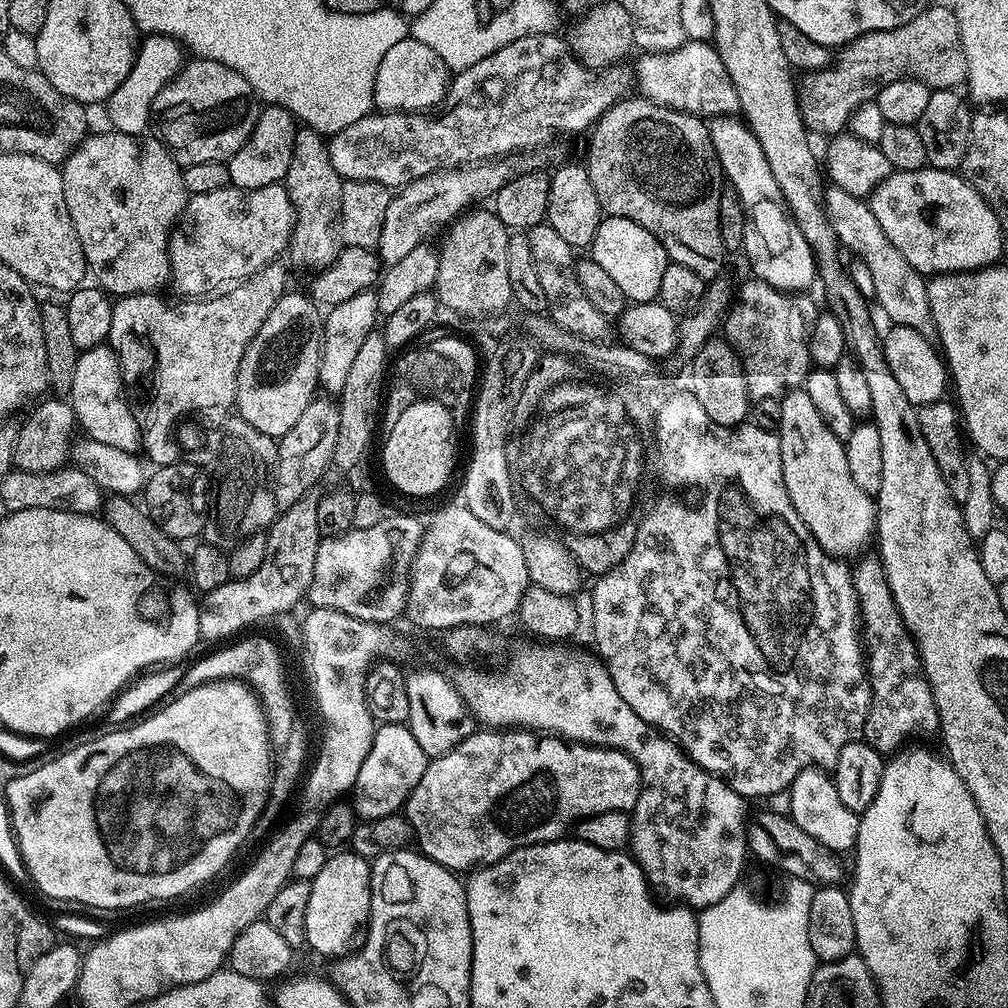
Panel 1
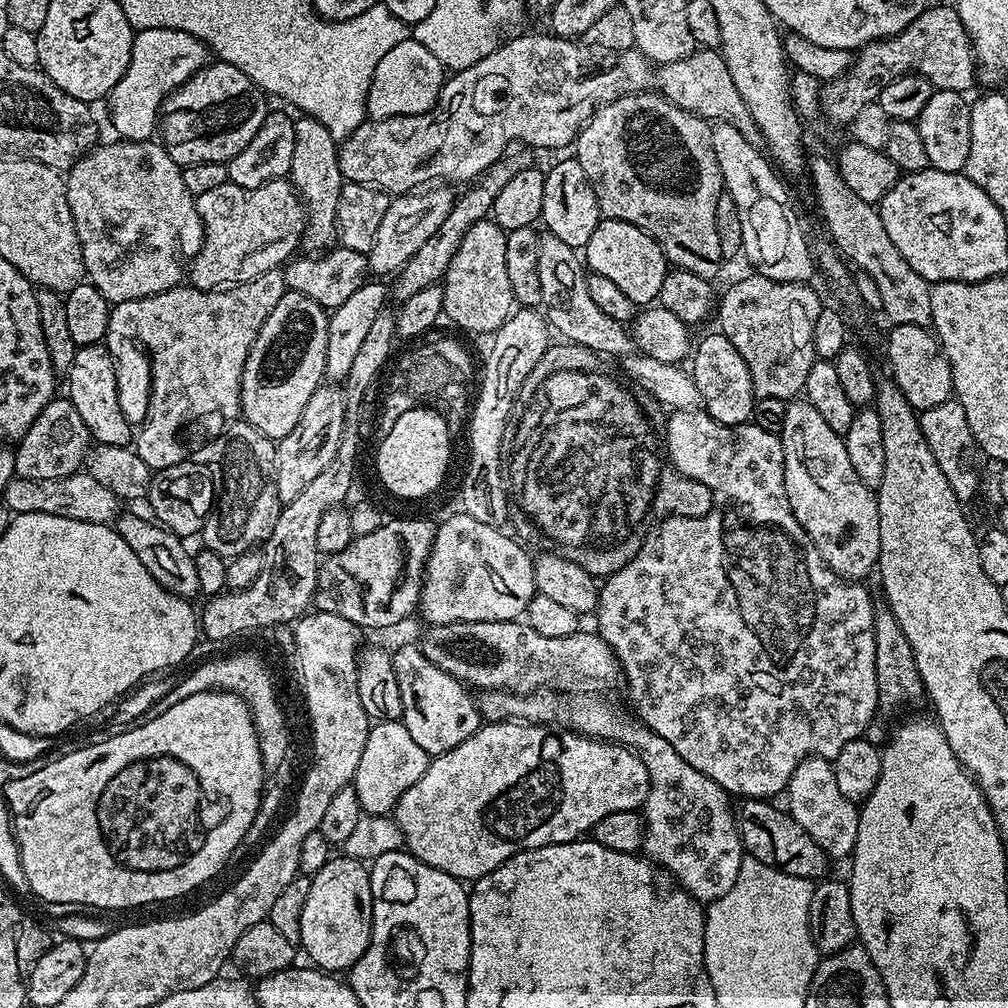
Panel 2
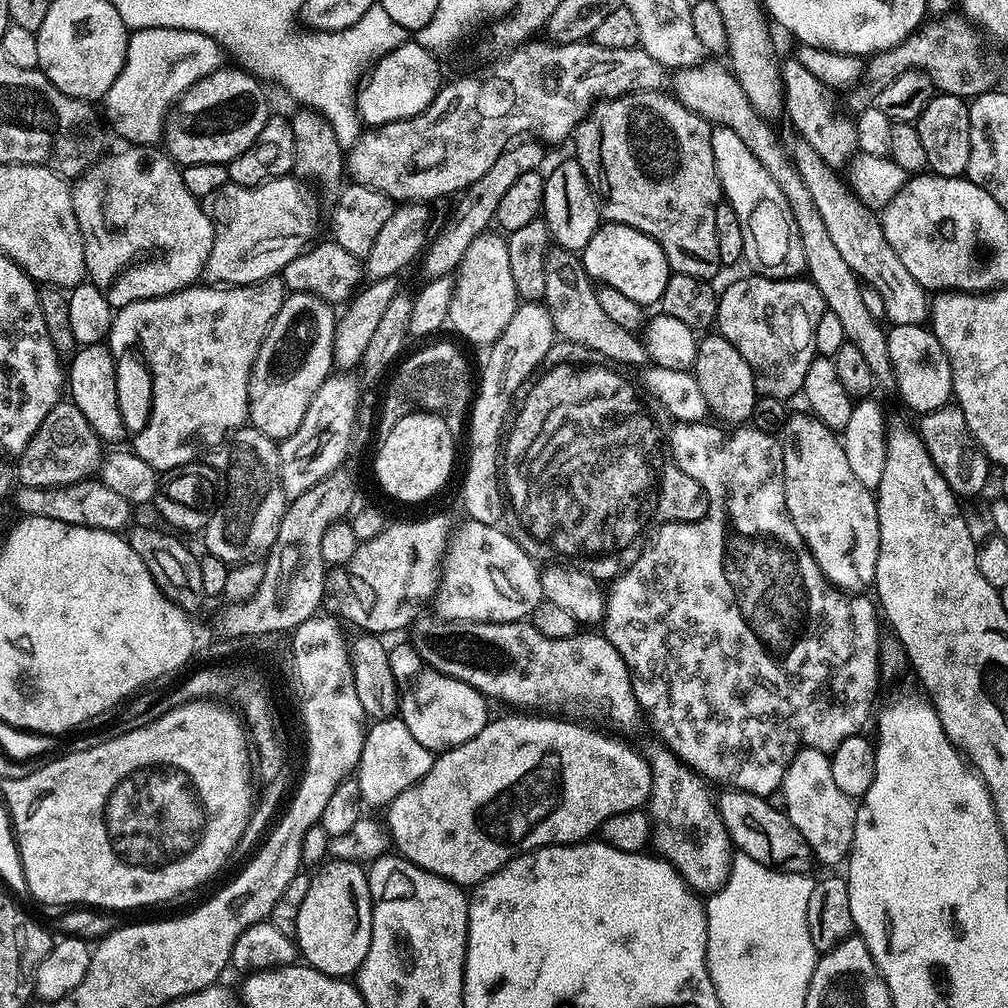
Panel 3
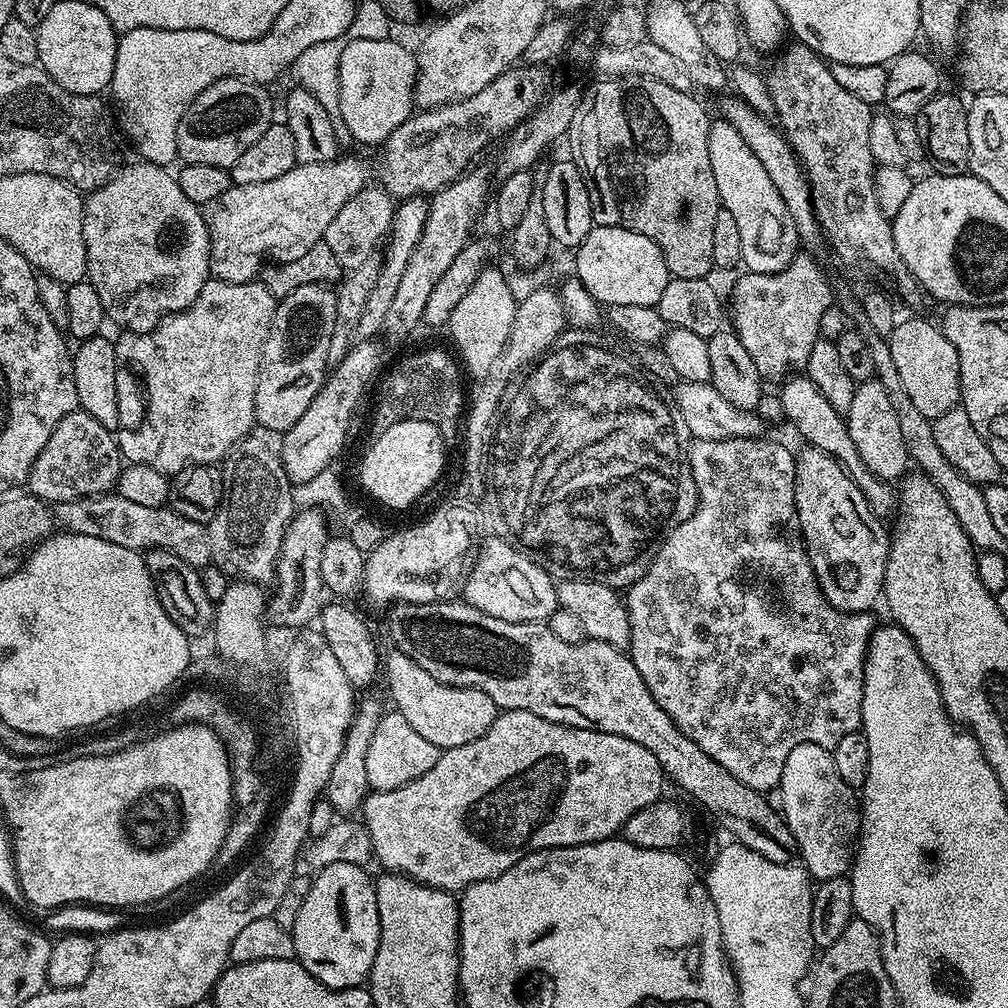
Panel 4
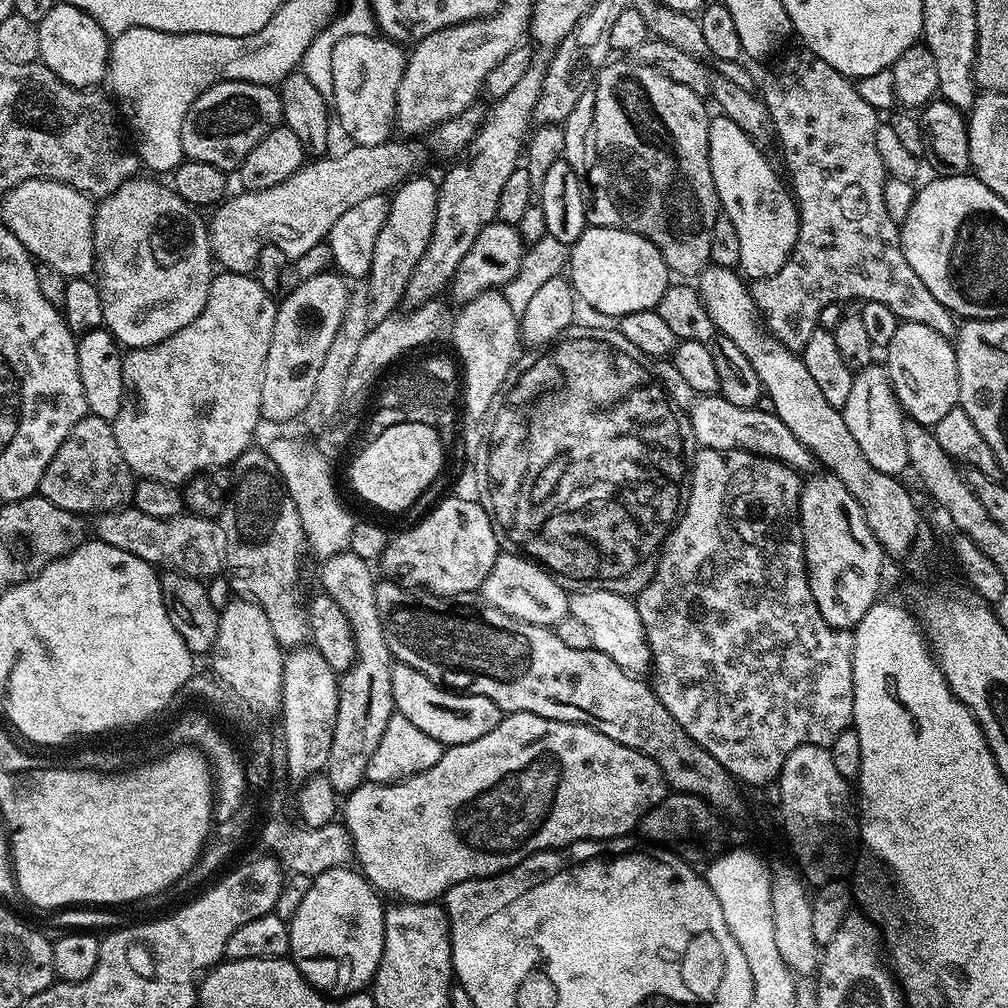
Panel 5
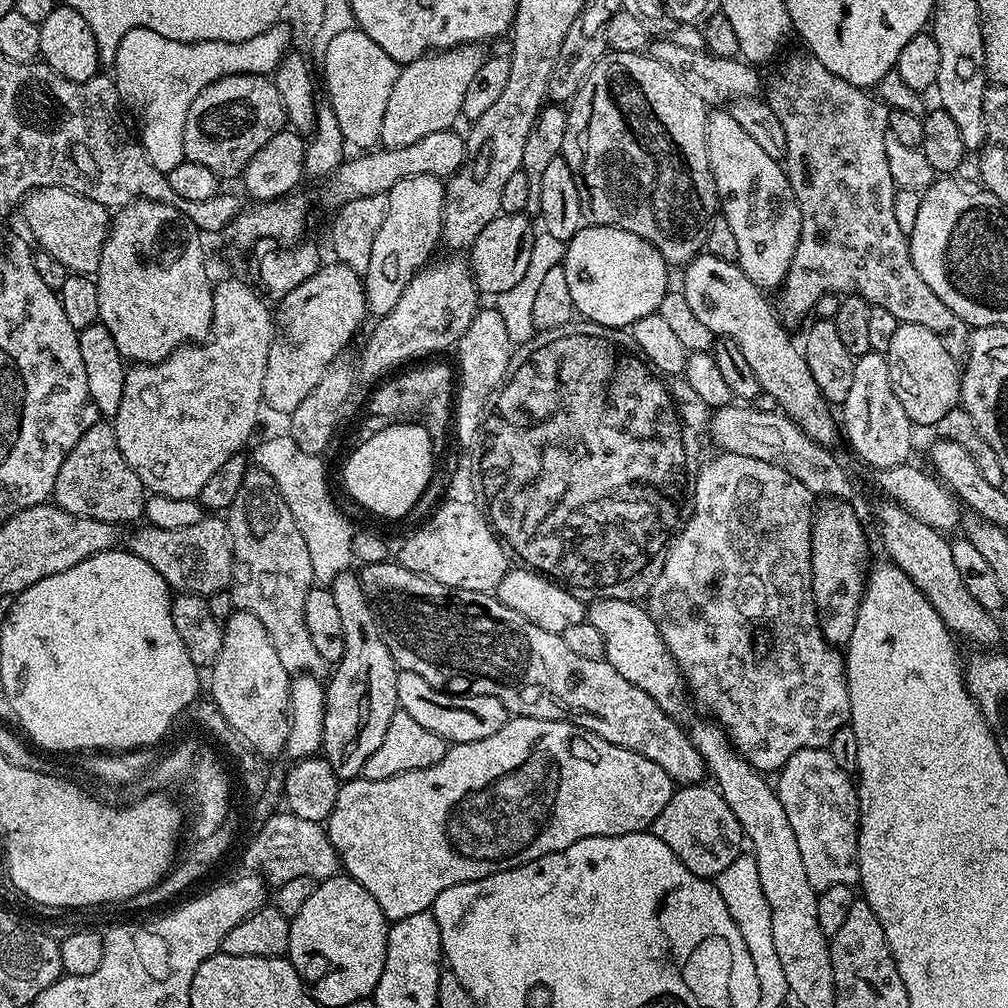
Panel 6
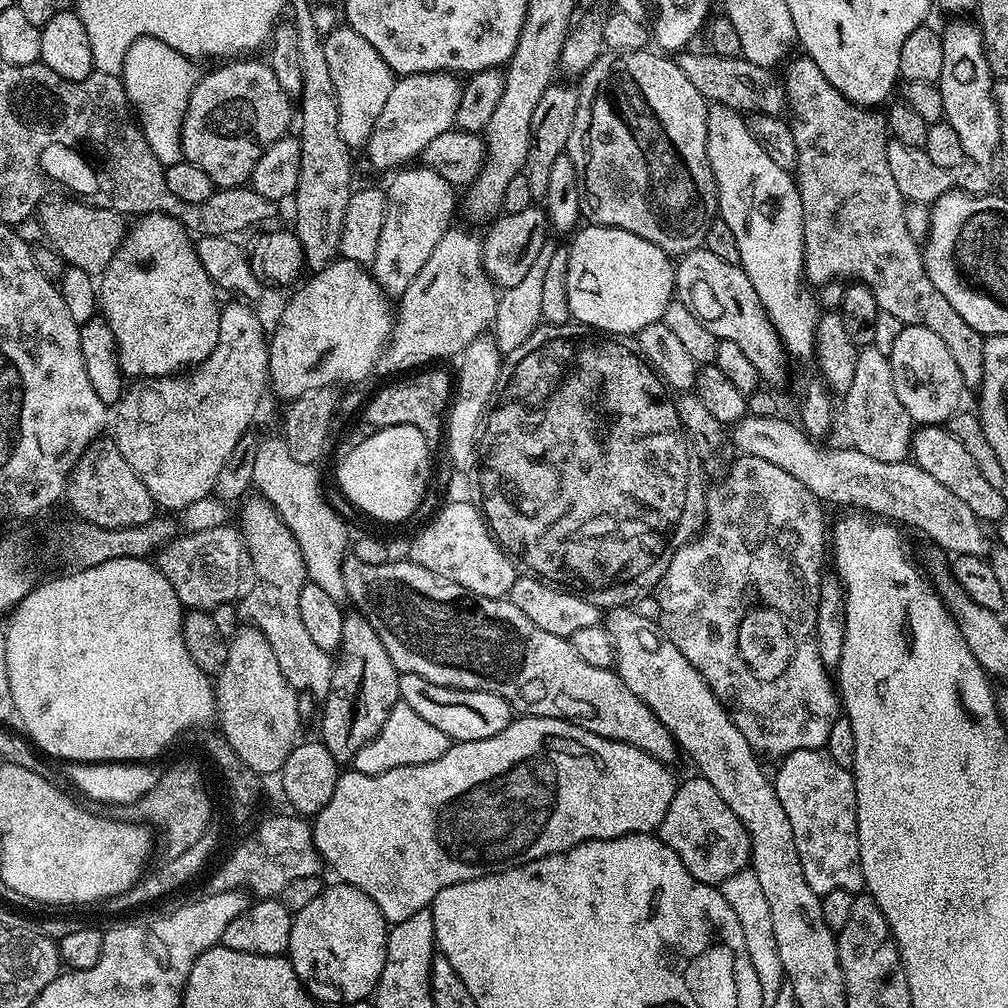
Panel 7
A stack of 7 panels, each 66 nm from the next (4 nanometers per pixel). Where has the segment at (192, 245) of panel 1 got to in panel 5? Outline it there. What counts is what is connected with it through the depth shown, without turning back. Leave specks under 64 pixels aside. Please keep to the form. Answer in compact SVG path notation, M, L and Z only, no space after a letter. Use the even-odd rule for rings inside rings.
M389 138L378 146L352 144L341 156L328 154L305 163L289 180L270 186L270 190L240 190L237 196L229 195L211 213L212 220L210 216L207 221L215 263L225 272L248 274L257 267L260 251L267 244L276 244L284 258L295 258L325 243L334 222L338 222L346 210L366 198L391 193L423 169L420 167L427 162L428 152L418 144L420 142L396 139Z

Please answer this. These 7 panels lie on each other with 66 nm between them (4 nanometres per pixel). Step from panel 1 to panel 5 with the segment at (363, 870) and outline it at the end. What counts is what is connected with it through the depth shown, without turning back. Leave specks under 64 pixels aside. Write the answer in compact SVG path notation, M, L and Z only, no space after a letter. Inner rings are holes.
M355 867L326 870L312 877L309 892L303 896L298 910L294 910L294 918L288 921L288 933L290 959L317 992L322 992L329 998L343 998L355 996L357 992L363 992L371 985L380 965L384 945L386 904L380 900L383 900L381 893L377 892L364 873Z

